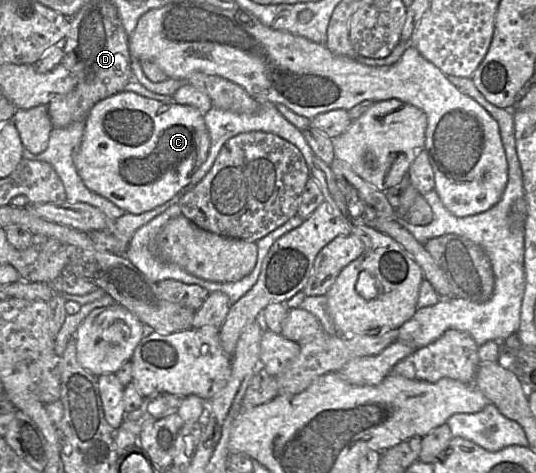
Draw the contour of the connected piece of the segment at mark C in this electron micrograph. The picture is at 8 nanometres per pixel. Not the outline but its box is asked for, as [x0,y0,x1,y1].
[74,91,210,214]

